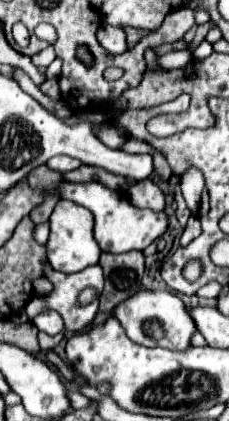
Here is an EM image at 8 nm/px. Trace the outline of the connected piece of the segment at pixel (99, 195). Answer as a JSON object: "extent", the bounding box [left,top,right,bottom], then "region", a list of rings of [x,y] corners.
{"extent":[60,182,168,252],"region":[[[62,182],[60,184],[62,198],[68,198],[72,202],[78,202],[80,206],[86,206],[94,214],[94,238],[98,240],[102,252],[128,252],[128,250],[144,250],[150,242],[158,240],[166,228],[168,228],[168,216],[164,212],[152,212],[136,208],[128,202],[126,192],[122,190],[108,190],[106,186],[100,186],[100,182],[88,182],[84,186]]]}

